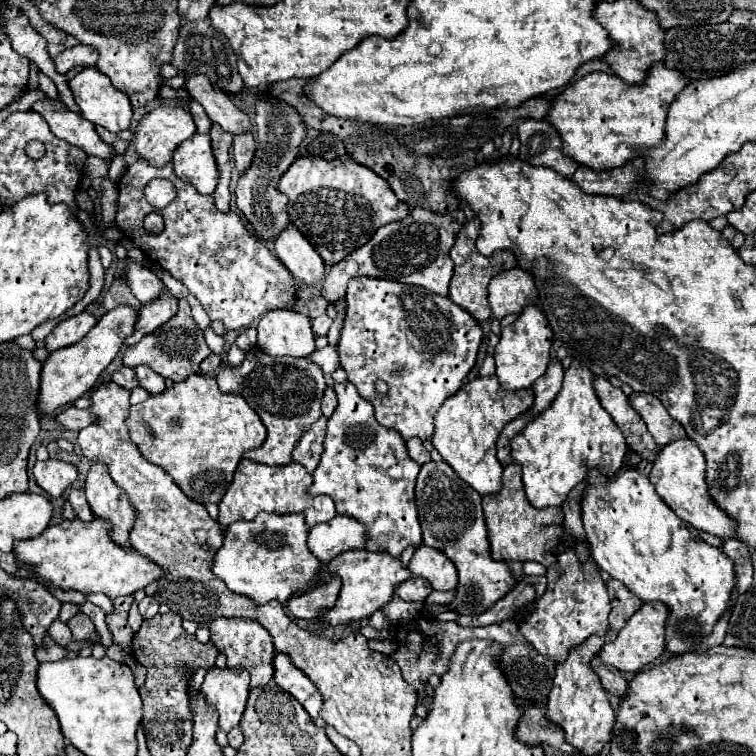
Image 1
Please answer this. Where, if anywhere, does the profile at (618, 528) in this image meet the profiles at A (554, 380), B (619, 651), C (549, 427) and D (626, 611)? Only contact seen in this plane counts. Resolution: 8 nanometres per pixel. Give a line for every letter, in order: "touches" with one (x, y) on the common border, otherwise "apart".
A: apart
B: touches (665, 620)
C: touches (603, 473)
D: touches (628, 589)

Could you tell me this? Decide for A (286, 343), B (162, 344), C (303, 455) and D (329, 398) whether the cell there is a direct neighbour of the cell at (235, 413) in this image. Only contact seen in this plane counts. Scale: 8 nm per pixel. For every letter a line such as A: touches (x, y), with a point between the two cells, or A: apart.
A: apart
B: touches (186, 377)
C: apart
D: apart

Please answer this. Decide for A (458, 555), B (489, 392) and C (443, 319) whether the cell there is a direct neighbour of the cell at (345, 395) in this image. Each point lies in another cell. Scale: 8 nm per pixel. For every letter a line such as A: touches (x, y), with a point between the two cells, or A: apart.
A: touches (416, 505)
B: apart
C: touches (373, 411)

